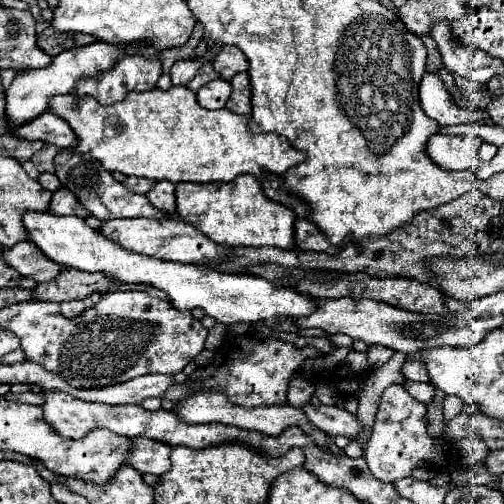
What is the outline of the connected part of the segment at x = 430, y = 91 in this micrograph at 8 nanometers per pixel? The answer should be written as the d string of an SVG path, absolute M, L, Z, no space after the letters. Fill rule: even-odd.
M425 73L419 85L419 103L427 117L435 119L439 125L459 125L479 121L479 109L457 107L453 97L443 85L443 79L437 73Z

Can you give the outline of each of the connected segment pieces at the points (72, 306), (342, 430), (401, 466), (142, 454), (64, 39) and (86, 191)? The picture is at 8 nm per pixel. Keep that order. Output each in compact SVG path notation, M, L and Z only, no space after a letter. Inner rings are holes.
M67 301L67 303L61 303L61 313L69 319L81 315L85 311L85 303L83 301Z
M305 405L305 415L317 429L329 433L331 437L345 435L349 439L357 439L363 433L363 423L359 421L359 417L337 407Z
M389 385L383 391L373 433L365 447L365 459L371 473L385 483L393 483L397 479L409 477L411 471L421 467L425 461L437 463L441 455L445 455L445 451L433 447L433 439L427 435L427 405L415 401L403 385Z
M137 437L133 439L129 463L139 473L151 473L161 477L171 469L171 445L147 437Z
M47 27L37 39L37 45L45 53L49 53L51 57L59 55L65 49L83 47L83 45L91 45L91 43L93 43L91 35L79 35L79 33L71 33L71 31L57 31L55 27Z
M61 149L55 155L55 169L57 169L55 175L61 179L61 185L67 187L69 191L73 191L77 195L77 199L83 201L83 207L99 219L125 219L127 215L129 217L149 217L149 219L169 217L163 211L155 209L147 201L145 195L131 193L123 183L115 181L113 175L109 171L103 171L101 163L95 163L95 159L89 153L79 155L71 149Z

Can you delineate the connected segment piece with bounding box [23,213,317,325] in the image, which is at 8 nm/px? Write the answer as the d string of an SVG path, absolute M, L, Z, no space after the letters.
M27 213L23 215L23 223L31 235L31 241L55 263L67 265L87 273L103 273L119 283L133 285L151 285L167 293L171 305L175 309L203 309L217 323L231 325L239 321L255 323L261 319L273 317L305 317L311 315L317 307L313 297L305 297L293 289L275 287L273 283L245 273L219 273L215 269L203 265L187 265L177 261L163 261L157 257L139 255L123 249L119 243L113 243L109 237L101 235L101 231L91 229L81 217L59 217L51 213Z

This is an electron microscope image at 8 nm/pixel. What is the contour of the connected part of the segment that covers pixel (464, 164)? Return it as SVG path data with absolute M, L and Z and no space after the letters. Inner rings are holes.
M433 135L427 143L429 157L445 170L463 171L475 167L473 159L479 157L481 139L477 135L453 137L453 135Z

